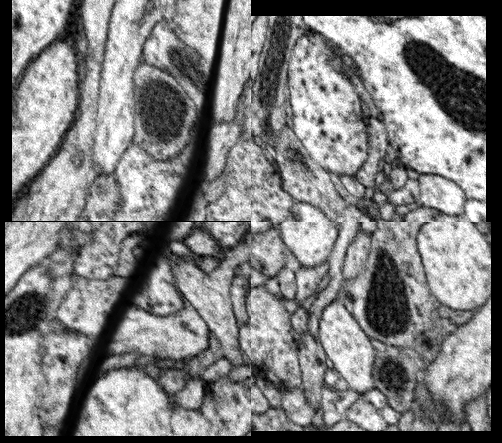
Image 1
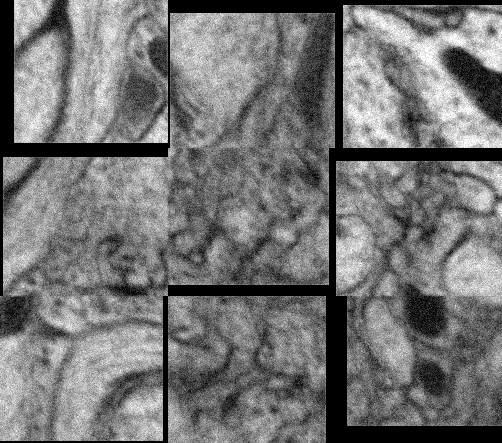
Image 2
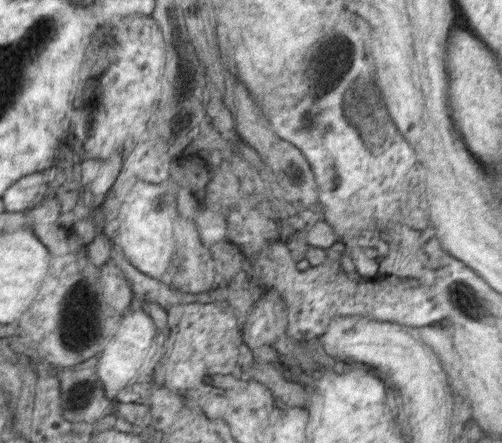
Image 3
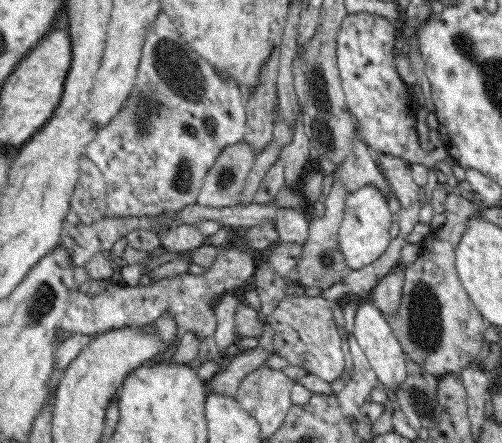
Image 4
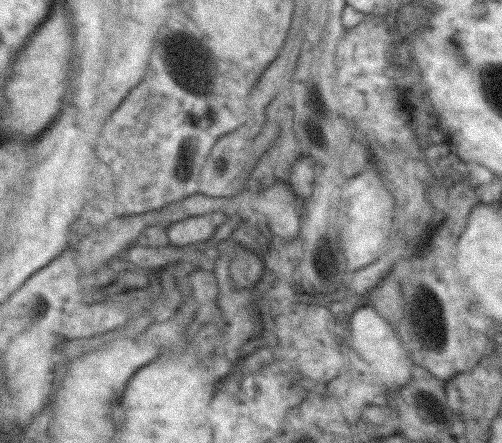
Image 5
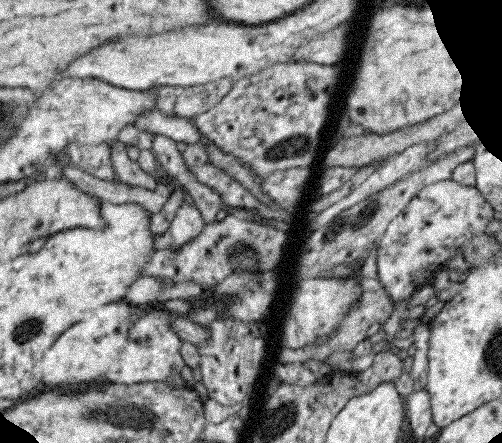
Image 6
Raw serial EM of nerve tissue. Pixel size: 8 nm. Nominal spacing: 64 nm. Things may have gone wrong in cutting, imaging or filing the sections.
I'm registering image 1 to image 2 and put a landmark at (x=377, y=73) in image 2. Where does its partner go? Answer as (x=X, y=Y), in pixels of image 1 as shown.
(x=332, y=71)

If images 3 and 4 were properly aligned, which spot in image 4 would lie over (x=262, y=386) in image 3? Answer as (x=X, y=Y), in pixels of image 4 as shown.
(x=245, y=377)

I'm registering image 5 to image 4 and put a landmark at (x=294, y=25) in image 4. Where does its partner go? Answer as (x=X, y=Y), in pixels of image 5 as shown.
(x=295, y=38)

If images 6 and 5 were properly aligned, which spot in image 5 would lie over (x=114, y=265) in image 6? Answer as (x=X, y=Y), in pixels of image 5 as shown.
(x=191, y=366)

